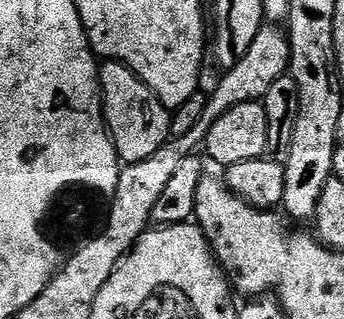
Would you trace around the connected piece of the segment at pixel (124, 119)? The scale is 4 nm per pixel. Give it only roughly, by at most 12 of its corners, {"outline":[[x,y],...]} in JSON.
{"outline":[[103,62],[106,129],[123,164],[168,142],[171,112],[128,65]]}

